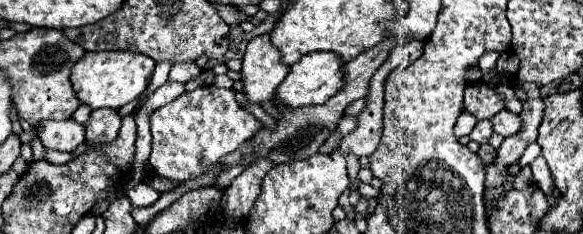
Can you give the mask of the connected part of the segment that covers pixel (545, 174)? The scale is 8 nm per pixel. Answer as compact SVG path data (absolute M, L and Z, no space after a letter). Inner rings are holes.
M538 157L530 163L530 169L534 173L534 183L548 195L548 207L554 205L554 197L550 195L550 191L554 189L554 183L552 183L552 175L548 171L548 165L546 165L546 159L544 157Z

